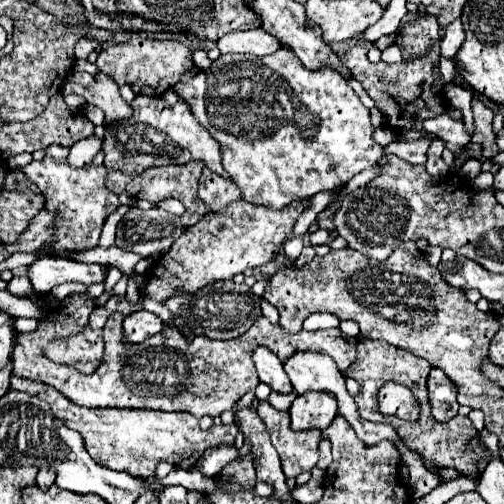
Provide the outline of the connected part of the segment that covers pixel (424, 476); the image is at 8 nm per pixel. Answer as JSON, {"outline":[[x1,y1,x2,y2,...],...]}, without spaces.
{"outline":[[397,440,395,446,399,448,399,454,401,454,403,462,409,466,411,498,421,498,421,496,429,494,433,488,437,488,441,484,441,480,437,476,433,476,433,472,429,472,425,468,421,456,417,452,413,452,403,440]]}

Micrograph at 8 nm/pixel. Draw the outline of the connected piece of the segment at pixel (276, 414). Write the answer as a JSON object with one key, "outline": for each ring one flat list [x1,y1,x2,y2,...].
{"outline":[[263,400,257,410,263,422,267,424,267,432,271,436,275,450,281,456,285,476,295,478,301,472,309,472,311,468,315,468,319,460,321,432,315,428,295,432,291,428,289,412,275,410,267,400]]}

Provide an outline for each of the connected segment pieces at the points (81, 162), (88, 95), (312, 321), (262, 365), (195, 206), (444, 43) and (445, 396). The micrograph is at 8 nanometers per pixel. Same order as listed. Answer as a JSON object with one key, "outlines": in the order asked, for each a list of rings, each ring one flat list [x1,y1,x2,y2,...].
{"outlines":[[[89,136,81,142,75,142,69,148,69,162,73,164,73,168,87,168,93,164,95,154,101,150,101,140,97,136]],[[103,72,95,76,95,84,91,88,73,84,73,90,89,104,99,106,105,112,105,126,111,126,115,120,125,120,127,116,131,116,131,106,121,98,119,86,113,82,111,76]],[[318,312,311,314,304,322,304,329,315,331,319,329,338,328,340,320,327,312]],[[255,348,253,352,253,364,257,368,257,374,259,374,259,380,269,384,271,390,277,390,277,392,291,392,291,382,283,370,283,364,281,360,275,356,275,352,271,352,269,348]],[[189,162,189,164,183,164,183,166,155,166,155,168,147,168,143,174,139,174,133,182,127,184,125,192,137,198,137,182,139,182,139,198,145,198,145,200,149,200,153,204,157,204,159,200,165,200,169,196,181,200,183,206,187,208,183,218,181,218,181,222,187,228,187,226,193,226,207,212,207,206,197,198,197,182,199,182,201,170,203,170,201,162]],[[453,20,447,28,445,28,445,36,441,40,441,54,447,58,453,58,457,54,457,50,461,48,465,40,465,32,463,32,463,24,461,20]],[[431,368,429,380,427,380,427,390,429,390,429,404,431,404,431,416,439,422,447,422,453,418,459,410,457,404,457,394,455,394,455,384,447,380,447,376,439,368]]]}

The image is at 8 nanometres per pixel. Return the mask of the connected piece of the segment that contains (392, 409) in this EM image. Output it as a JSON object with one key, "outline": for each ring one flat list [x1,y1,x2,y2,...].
{"outline":[[387,382,379,390,379,410,385,416,393,414,403,420,417,420,419,416,419,408,415,404,413,392,403,384,395,384,395,382]]}

